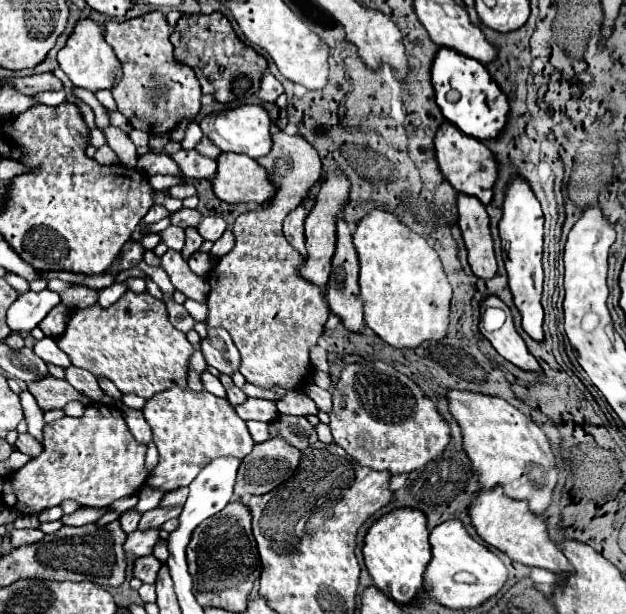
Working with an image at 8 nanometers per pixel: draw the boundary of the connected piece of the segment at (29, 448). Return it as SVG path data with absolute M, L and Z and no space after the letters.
M25 432L25 434L19 434L19 438L17 438L17 450L19 452L23 452L23 454L27 454L27 456L31 456L31 458L35 458L35 456L39 456L41 452L43 452L43 446L41 446L41 442L37 442L29 432Z

